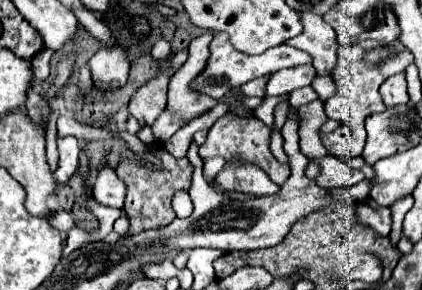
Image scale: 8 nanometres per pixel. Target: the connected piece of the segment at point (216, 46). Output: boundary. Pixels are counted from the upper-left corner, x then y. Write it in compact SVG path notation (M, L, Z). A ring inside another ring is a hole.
M216 32L214 40L210 44L208 66L206 66L204 74L196 82L192 82L192 88L194 90L204 90L204 94L220 100L222 96L226 96L230 92L230 88L238 88L238 86L254 80L254 78L260 78L260 76L266 76L266 74L274 74L276 70L292 68L292 66L300 66L300 64L312 64L312 58L308 58L308 54L304 54L302 50L296 50L296 48L290 48L290 46L282 44L282 46L268 48L266 52L262 52L258 56L248 56L248 54L238 52L230 44L226 32Z

